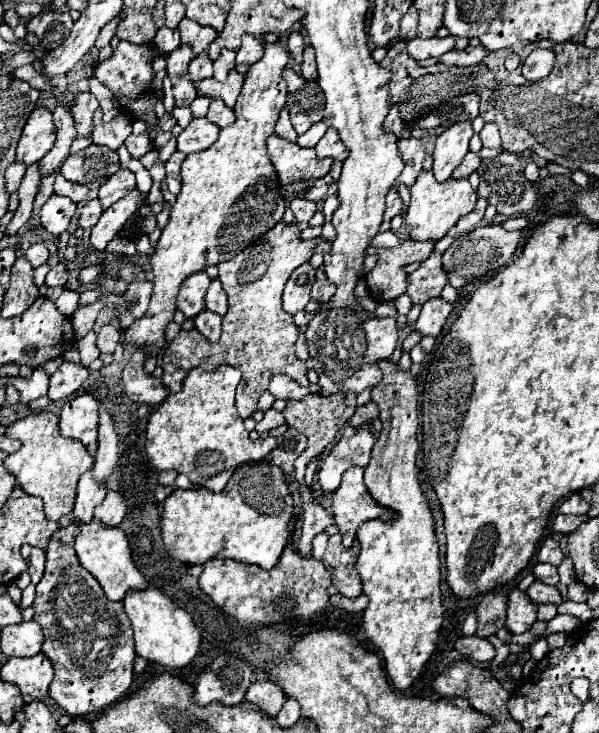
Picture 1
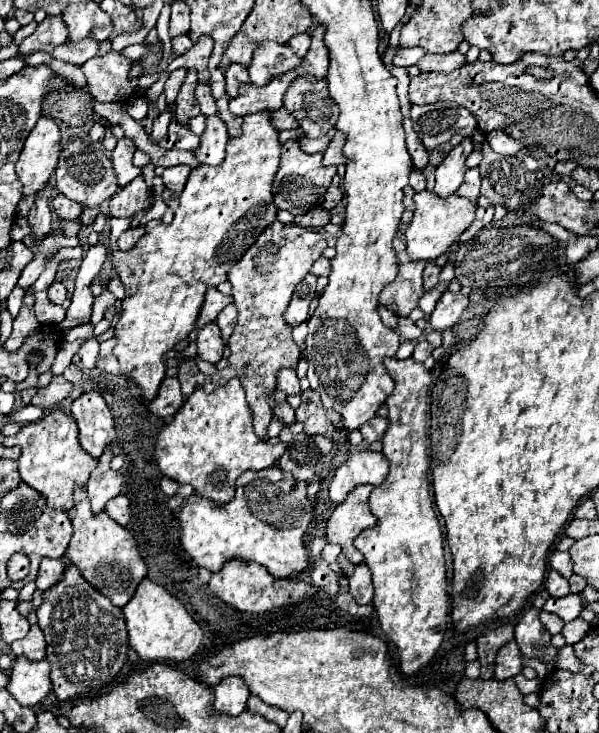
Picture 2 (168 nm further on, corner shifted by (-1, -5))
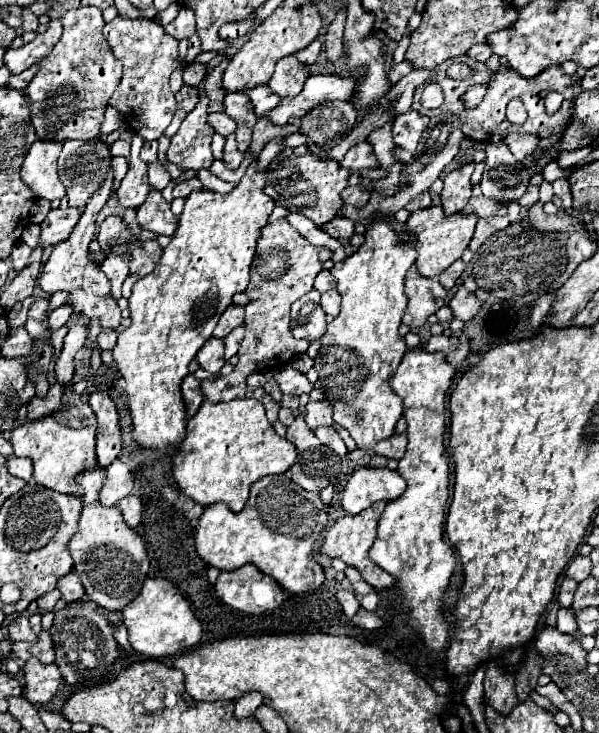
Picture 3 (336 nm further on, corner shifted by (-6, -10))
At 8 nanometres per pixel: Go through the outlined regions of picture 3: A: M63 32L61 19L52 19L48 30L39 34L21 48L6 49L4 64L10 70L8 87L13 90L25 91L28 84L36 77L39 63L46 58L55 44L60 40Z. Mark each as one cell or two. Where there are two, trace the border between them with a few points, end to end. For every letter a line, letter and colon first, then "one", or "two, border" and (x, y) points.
A: two, border (38, 65), (33, 64), (20, 73), (10, 75)

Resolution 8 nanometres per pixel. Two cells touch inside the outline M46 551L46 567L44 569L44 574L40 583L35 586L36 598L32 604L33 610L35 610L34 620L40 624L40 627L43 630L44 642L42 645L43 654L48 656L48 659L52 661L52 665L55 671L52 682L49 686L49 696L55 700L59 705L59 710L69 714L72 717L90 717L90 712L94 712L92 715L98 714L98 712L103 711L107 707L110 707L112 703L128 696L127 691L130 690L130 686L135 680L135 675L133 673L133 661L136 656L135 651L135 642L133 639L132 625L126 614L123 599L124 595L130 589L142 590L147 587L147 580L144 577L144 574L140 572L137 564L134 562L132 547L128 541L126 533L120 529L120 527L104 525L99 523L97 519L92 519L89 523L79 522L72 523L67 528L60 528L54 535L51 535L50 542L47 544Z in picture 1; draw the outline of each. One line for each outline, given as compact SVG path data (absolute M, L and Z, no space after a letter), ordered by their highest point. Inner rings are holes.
M92 519L89 523L79 522L78 527L79 532L76 535L74 548L79 562L98 580L109 600L123 601L124 595L130 589L142 590L147 587L144 574L140 572L134 562L128 537L120 527L107 527L107 525L99 523L97 519Z
M78 523L60 528L51 535L47 544L46 567L40 583L35 586L36 598L32 604L34 620L43 630L43 654L52 661L55 671L49 686L49 696L59 705L59 710L72 717L90 717L98 714L112 703L128 696L127 691L135 680L133 661L136 656L132 625L126 614L123 601L109 600L98 580L83 568L76 554L74 543L78 535Z

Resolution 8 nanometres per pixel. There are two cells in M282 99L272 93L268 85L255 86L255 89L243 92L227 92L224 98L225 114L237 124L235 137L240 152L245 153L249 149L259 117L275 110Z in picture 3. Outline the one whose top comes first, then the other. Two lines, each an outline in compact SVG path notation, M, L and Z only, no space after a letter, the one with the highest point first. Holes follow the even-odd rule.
M268 85L255 86L255 89L246 89L244 93L251 98L256 115L265 117L265 114L275 110L283 98L272 93Z
M227 92L224 98L225 114L230 116L237 127L235 137L238 150L247 152L252 143L253 129L259 120L251 98L243 92Z

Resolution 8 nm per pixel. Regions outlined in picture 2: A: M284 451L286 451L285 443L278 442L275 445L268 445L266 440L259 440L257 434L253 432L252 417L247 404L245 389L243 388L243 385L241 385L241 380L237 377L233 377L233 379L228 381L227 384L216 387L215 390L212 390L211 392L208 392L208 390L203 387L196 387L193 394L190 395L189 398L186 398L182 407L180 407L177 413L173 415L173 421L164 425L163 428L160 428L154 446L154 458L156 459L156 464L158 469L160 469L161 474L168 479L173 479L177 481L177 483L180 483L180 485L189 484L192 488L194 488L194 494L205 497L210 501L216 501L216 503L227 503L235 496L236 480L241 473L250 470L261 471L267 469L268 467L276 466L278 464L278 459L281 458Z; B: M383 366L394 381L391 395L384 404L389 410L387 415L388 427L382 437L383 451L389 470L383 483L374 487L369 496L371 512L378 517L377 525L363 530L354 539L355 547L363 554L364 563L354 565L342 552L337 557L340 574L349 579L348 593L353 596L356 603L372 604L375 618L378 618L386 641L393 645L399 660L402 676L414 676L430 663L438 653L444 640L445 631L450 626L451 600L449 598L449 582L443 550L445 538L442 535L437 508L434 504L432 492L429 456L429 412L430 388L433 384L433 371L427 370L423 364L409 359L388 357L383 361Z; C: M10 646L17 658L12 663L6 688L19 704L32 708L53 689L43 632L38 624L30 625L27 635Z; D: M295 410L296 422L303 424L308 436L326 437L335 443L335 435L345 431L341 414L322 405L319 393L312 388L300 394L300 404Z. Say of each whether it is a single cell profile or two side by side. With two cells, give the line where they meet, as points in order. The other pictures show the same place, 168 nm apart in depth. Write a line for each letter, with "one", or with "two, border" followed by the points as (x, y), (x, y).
A: one
B: two, border (364, 561), (371, 576), (373, 587), (372, 603)
C: two, border (17, 657), (21, 655), (31, 660), (45, 658)
D: one

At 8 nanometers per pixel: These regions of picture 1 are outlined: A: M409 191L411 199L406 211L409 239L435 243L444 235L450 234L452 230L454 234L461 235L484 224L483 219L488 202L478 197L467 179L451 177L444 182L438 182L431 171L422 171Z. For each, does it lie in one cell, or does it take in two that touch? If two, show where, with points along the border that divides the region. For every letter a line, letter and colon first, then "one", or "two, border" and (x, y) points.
A: two, border (478, 197), (474, 207), (454, 226), (453, 230)

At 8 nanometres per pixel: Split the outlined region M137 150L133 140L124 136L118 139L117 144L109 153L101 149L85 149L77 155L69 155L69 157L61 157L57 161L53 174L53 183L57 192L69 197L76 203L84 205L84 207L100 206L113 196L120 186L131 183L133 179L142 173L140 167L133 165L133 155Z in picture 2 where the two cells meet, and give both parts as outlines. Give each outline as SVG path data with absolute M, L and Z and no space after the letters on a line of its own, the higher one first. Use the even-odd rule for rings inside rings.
M124 136L122 139L118 139L113 150L109 152L115 174L117 174L118 185L120 186L131 183L133 179L136 179L142 173L142 169L132 163L136 150L137 146L134 145L133 140Z
M104 148L85 149L77 155L61 157L54 169L52 181L57 192L84 207L100 206L120 189L109 153Z

